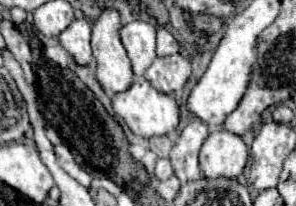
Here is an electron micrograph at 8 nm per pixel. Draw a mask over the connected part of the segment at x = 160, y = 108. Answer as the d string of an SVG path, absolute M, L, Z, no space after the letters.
M137 78L133 86L121 94L113 96L113 110L125 120L129 130L141 138L153 138L153 136L165 136L169 132L175 132L179 126L179 106L177 102L159 90L155 90L145 78Z

